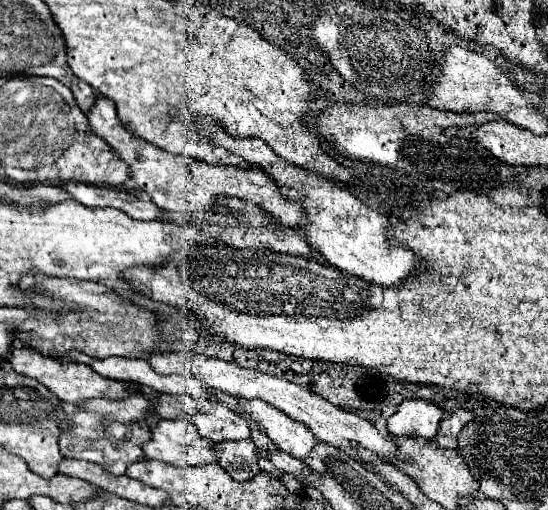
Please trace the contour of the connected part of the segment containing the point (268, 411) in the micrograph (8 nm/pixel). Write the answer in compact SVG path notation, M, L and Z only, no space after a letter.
M237 397L237 401L241 409L239 415L251 417L257 423L259 431L267 435L277 445L277 449L289 453L291 457L303 459L309 455L309 449L317 445L317 439L315 435L309 433L309 429L289 419L285 413L281 413L273 405L259 399L249 401L243 397Z

